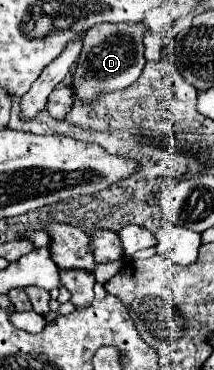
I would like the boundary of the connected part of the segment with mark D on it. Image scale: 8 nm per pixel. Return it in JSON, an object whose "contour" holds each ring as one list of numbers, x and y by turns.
{"contour":[[107,22,95,25,90,31,86,31,80,61,76,65,76,73,72,79,74,95,78,99,92,101,106,91,116,91,116,89,124,89,132,85,140,77,146,65,144,43,142,43,144,31,146,27,142,23,128,25,128,23]]}

